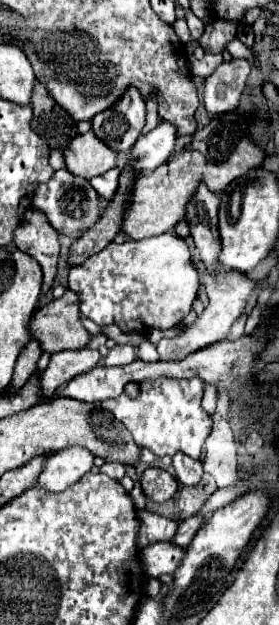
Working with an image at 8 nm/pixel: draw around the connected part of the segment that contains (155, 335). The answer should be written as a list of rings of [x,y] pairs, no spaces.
[[[178,323],[178,325],[174,325],[172,329],[168,329],[168,331],[160,331],[160,329],[152,329],[152,331],[148,331],[148,339],[152,341],[152,343],[158,343],[160,339],[164,339],[164,337],[172,337],[172,335],[176,335],[178,331],[182,331],[182,323]]]

